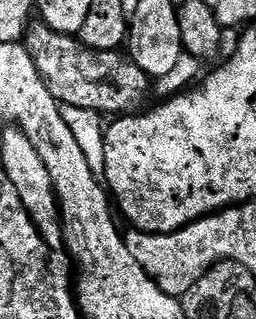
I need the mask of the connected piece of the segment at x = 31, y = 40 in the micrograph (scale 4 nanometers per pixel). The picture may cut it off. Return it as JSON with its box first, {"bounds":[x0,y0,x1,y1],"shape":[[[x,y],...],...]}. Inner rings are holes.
{"bounds":[23,22,151,114],"shape":[[[44,22],[30,23],[25,30],[23,43],[25,49],[31,54],[31,62],[35,62],[35,70],[39,70],[47,90],[51,90],[51,94],[57,99],[58,104],[83,107],[85,110],[100,114],[106,114],[106,112],[133,114],[146,107],[145,99],[149,96],[149,88],[151,92],[151,78],[146,72],[139,70],[137,63],[129,59],[128,55],[117,50],[108,52],[89,48],[76,35],[57,33]]]}

